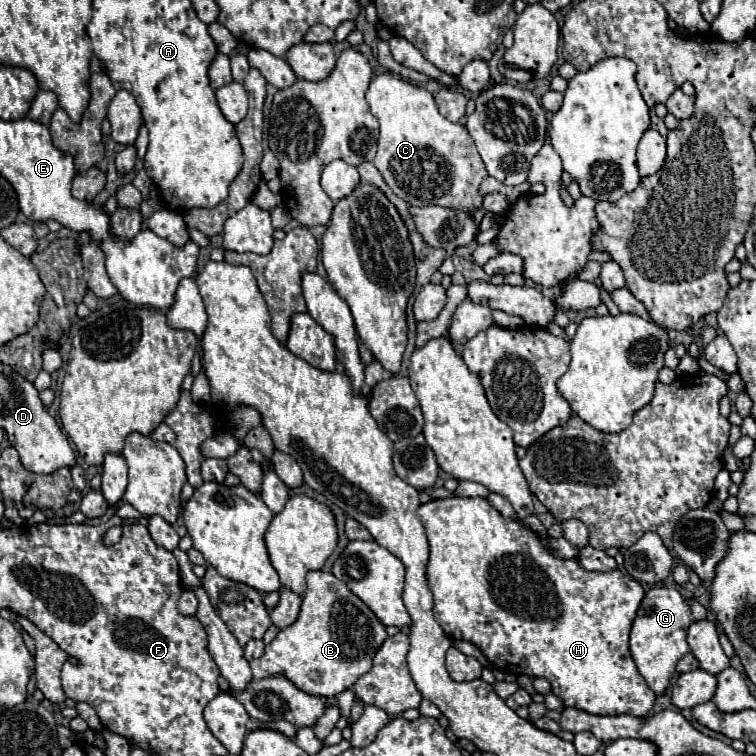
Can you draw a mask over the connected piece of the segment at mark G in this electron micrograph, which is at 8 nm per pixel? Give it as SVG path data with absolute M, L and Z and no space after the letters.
M658 586L646 592L636 618L632 622L630 630L630 654L644 676L646 684L656 696L662 696L670 684L672 674L676 672L676 662L688 654L688 642L686 632L690 624L694 622L692 612L686 604L686 600L680 596L678 590L670 590L666 586Z

